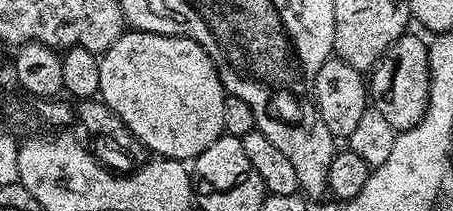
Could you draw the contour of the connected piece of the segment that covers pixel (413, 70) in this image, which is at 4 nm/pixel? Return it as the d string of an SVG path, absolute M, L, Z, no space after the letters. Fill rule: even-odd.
M412 34L401 36L385 51L385 55L378 60L376 68L372 69L367 80L367 91L371 97L372 107L377 108L379 114L383 114L383 118L387 118L387 122L391 122L391 126L397 133L408 128L414 128L427 110L427 98L429 97L429 44L426 41L421 41L417 36L412 36Z

